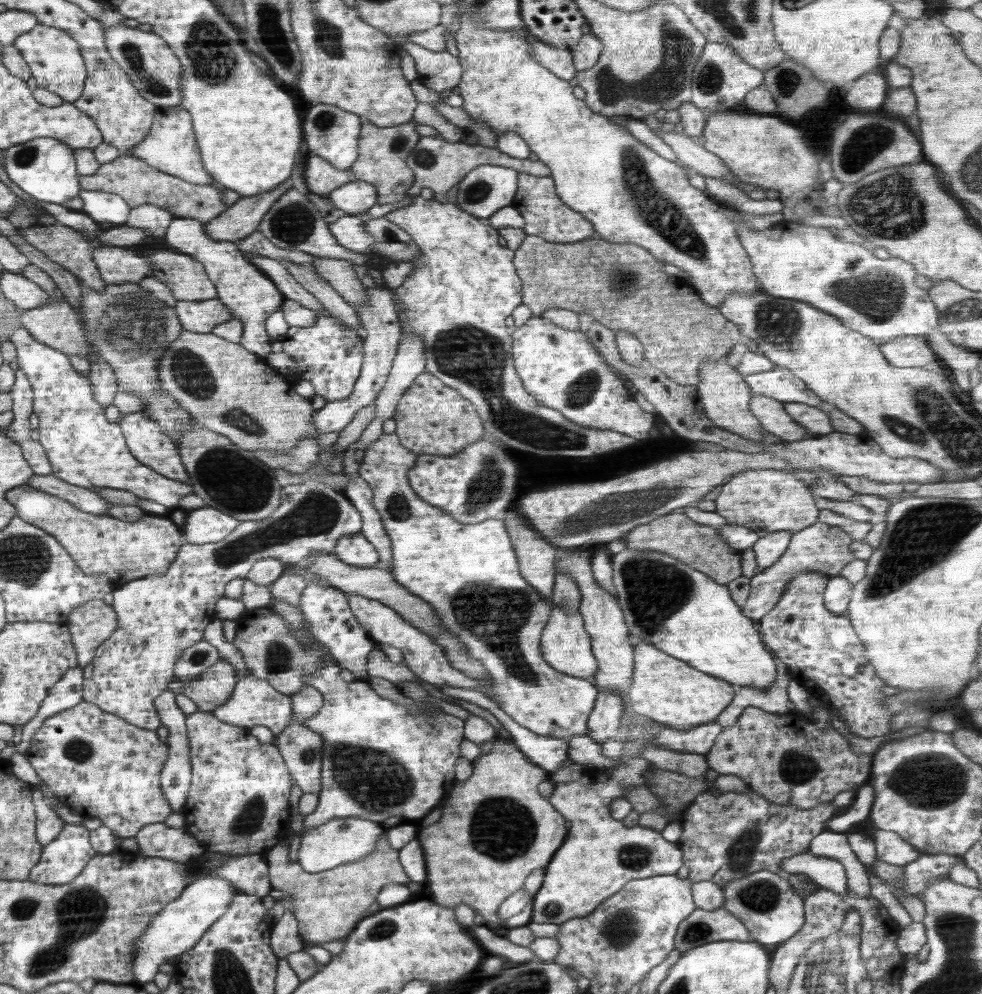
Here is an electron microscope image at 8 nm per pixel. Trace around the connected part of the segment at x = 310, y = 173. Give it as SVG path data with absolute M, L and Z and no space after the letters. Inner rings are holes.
M316 155L306 160L303 179L311 193L322 197L327 197L336 187L350 180L347 170L338 170L328 160Z

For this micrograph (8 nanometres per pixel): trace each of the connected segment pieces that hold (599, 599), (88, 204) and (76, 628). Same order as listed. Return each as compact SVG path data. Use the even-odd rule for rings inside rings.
M585 547L582 551L573 551L567 554L566 550L559 550L556 553L555 566L560 574L568 574L574 578L578 584L578 590L582 594L582 601L579 606L584 628L590 636L592 653L598 661L598 671L592 683L598 692L616 692L623 698L627 696L631 676L634 668L633 646L631 636L626 626L624 613L618 603L617 597L614 597L610 591L600 587L594 577L592 577L592 557L593 553Z
M79 184L79 196L83 201L83 211L97 224L108 222L125 225L131 210L118 194L86 190Z
M92 599L70 611L65 624L78 652L80 667L84 668L92 661L96 648L116 629L116 621L114 608L103 599Z

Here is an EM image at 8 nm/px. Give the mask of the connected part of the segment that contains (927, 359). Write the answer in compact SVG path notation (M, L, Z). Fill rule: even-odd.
M900 336L879 346L884 358L898 368L926 366L936 358L934 350L920 336Z

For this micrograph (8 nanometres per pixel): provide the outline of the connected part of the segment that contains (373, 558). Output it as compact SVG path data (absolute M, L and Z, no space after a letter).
M361 532L346 534L339 538L334 546L333 554L344 564L358 566L358 568L376 567L379 562L376 547L368 542Z

